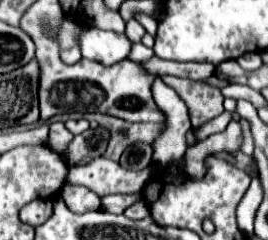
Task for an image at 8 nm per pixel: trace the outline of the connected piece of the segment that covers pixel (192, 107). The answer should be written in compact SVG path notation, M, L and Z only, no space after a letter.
M171 75L163 77L163 81L171 89L175 89L177 95L185 101L191 115L193 129L205 125L207 121L223 113L223 95L217 87L211 87L203 81L191 81L191 79L181 79Z

